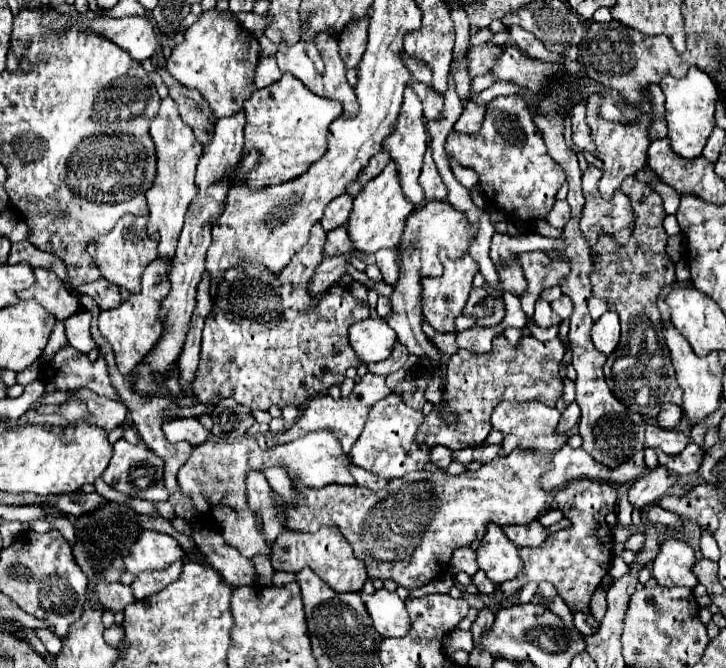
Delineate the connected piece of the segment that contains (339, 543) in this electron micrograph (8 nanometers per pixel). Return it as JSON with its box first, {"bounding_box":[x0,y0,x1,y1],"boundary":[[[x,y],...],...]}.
{"bounding_box":[270,528,368,592],"boundary":[[[320,528],[316,534],[288,534],[288,530],[284,530],[272,546],[270,562],[278,572],[300,572],[302,568],[310,568],[334,592],[360,592],[368,578],[366,564],[354,558],[352,546],[336,528]]]}

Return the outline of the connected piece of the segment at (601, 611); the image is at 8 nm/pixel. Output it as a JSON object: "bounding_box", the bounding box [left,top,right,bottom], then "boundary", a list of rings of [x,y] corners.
{"bounding_box":[590,580,614,620],"boundary":[[[608,580],[608,584],[604,588],[598,588],[592,596],[592,602],[590,602],[590,610],[592,614],[596,616],[596,620],[602,620],[604,614],[606,614],[606,590],[612,586],[614,580]]]}

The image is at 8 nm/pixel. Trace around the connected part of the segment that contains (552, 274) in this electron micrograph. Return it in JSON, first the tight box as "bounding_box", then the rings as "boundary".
{"bounding_box":[518,252,570,318],"boundary":[[[524,252],[518,258],[524,270],[524,278],[528,282],[528,288],[524,296],[520,296],[520,302],[522,302],[524,314],[532,318],[534,302],[540,298],[540,292],[544,288],[560,284],[568,276],[570,266],[566,260],[560,260],[560,262],[550,260],[544,252]]]}

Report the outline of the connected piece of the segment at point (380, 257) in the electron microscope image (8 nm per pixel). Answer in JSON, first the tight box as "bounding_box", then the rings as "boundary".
{"bounding_box":[376,250,398,284],"boundary":[[[382,250],[376,254],[376,264],[384,276],[386,284],[394,284],[398,276],[398,252],[396,250]]]}

